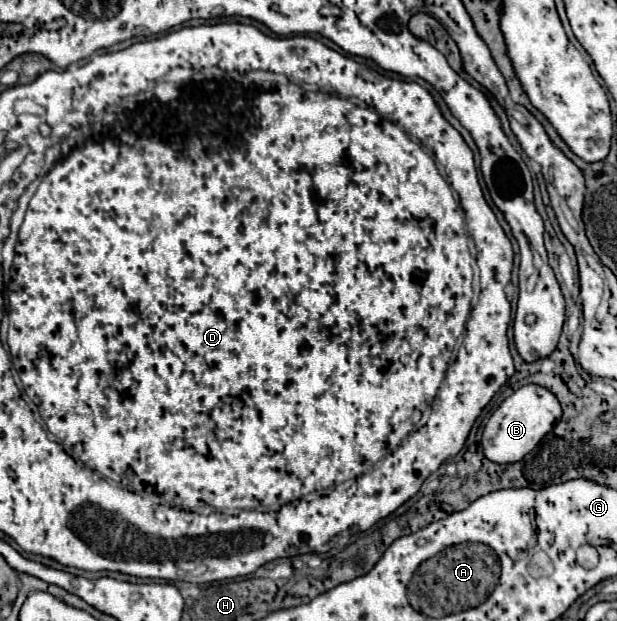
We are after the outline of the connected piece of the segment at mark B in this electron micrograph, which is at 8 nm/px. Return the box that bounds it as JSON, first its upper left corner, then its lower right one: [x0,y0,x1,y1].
[483,385,561,463]

